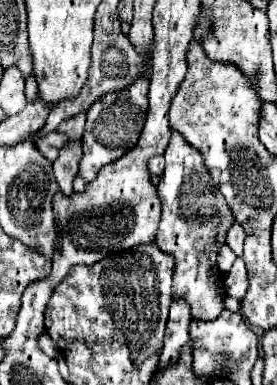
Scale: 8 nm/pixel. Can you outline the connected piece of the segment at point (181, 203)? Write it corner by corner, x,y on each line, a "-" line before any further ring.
177,130
171,132
165,160
167,166
157,186
163,212
155,242
161,250
175,258
173,296
181,296
191,304
191,314
195,320
209,322
223,310
225,292
221,272
217,268
217,252
225,244
225,234
235,218
209,170
205,168
201,152
193,148

